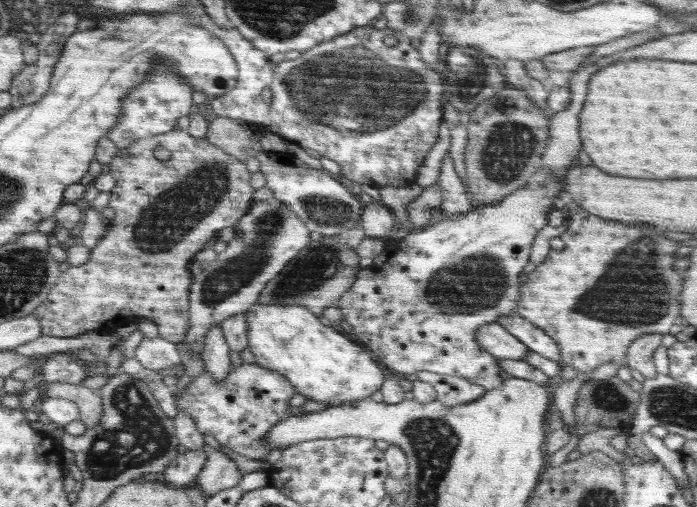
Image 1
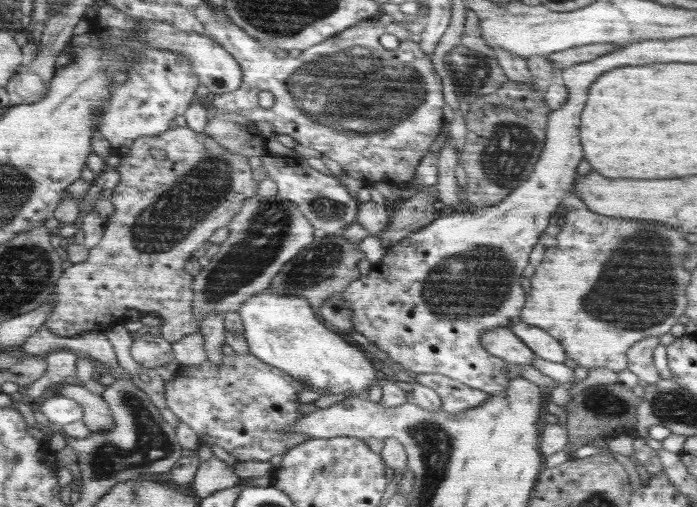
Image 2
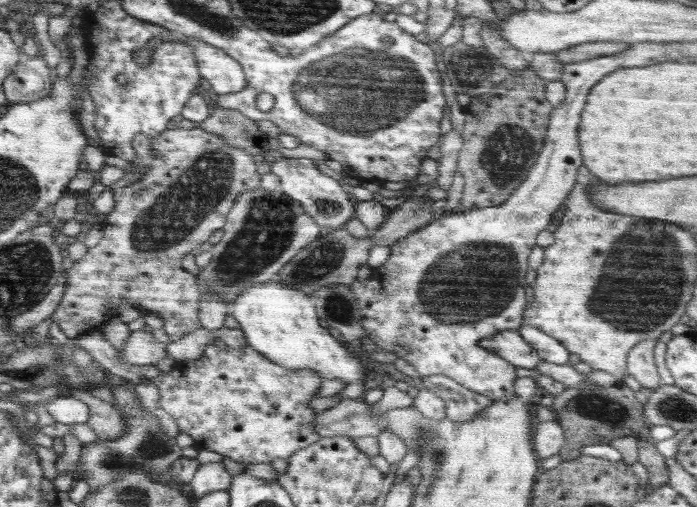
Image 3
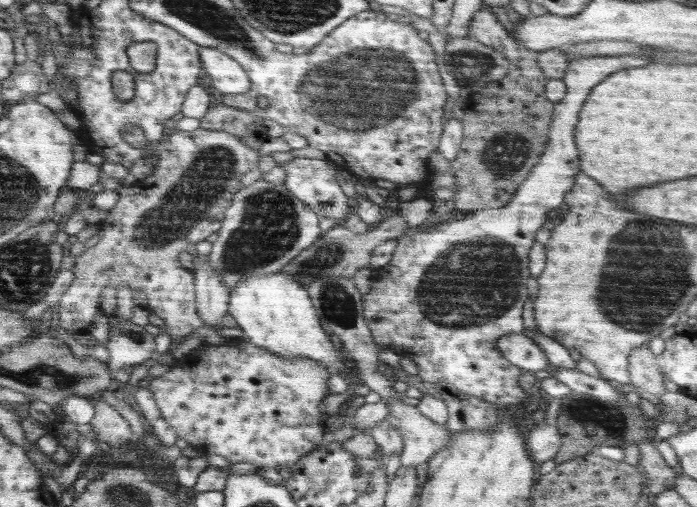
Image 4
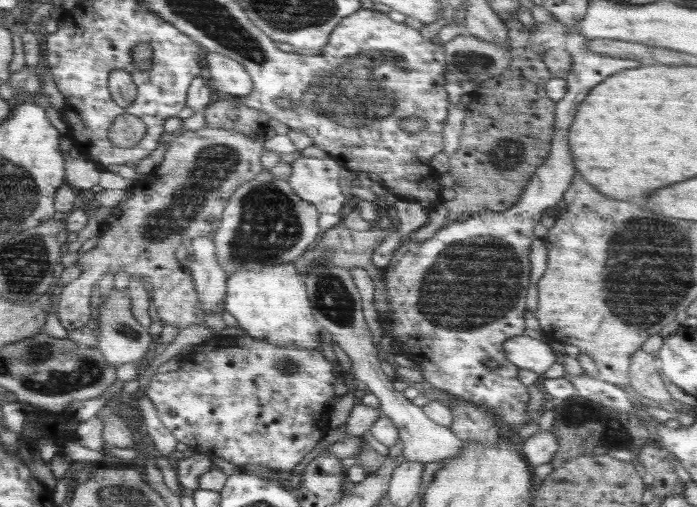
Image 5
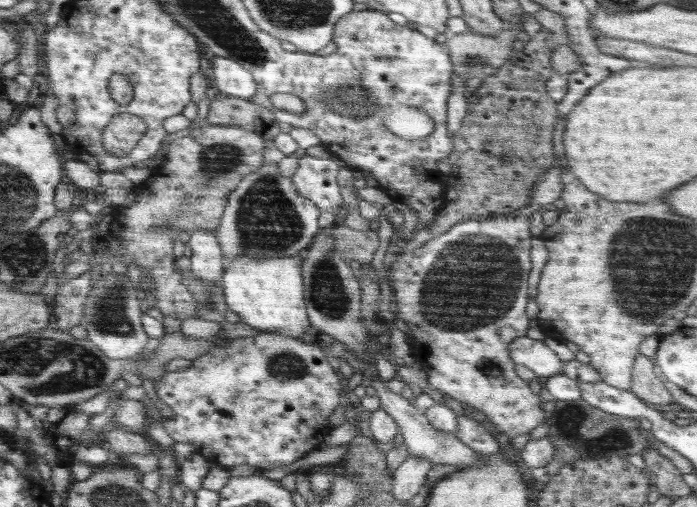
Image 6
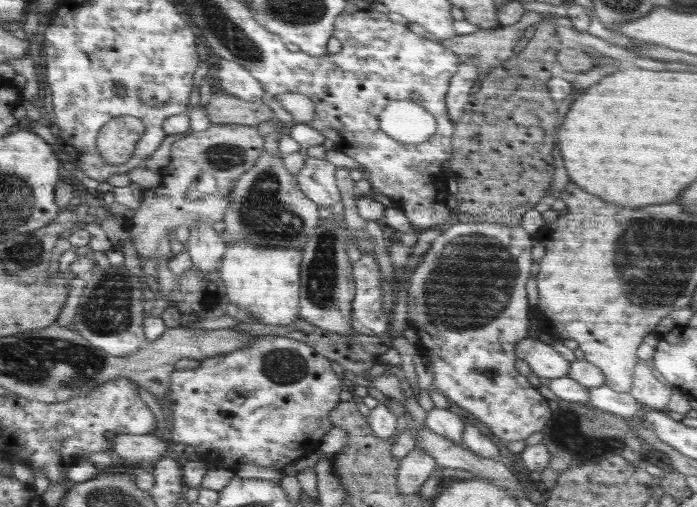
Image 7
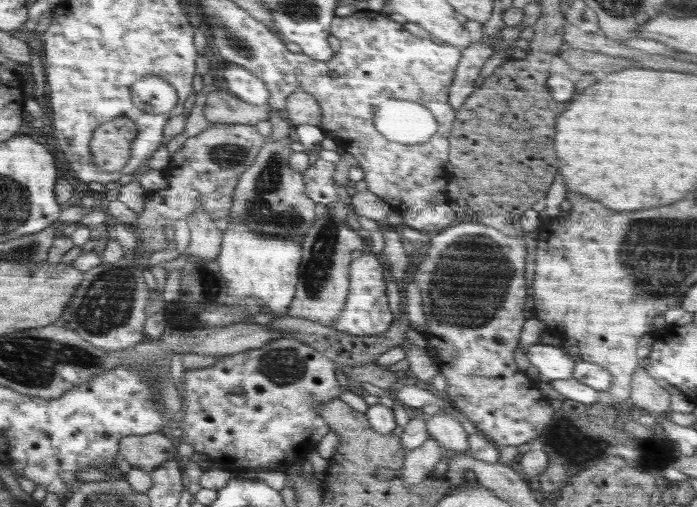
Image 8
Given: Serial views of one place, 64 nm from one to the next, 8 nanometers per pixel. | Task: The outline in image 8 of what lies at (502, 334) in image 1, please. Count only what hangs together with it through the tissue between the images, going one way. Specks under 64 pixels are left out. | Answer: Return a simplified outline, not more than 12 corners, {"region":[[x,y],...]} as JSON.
{"region":[[563,347],[524,348],[541,380],[574,376],[574,360]]}

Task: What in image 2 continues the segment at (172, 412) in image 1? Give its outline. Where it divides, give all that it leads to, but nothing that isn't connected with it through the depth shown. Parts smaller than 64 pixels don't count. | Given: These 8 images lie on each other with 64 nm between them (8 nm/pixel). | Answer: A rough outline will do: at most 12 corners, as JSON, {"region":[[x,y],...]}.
{"region":[[124,323],[105,334],[118,365],[148,394],[162,418],[176,431],[179,420],[166,406],[165,381],[130,354],[132,333]]}

